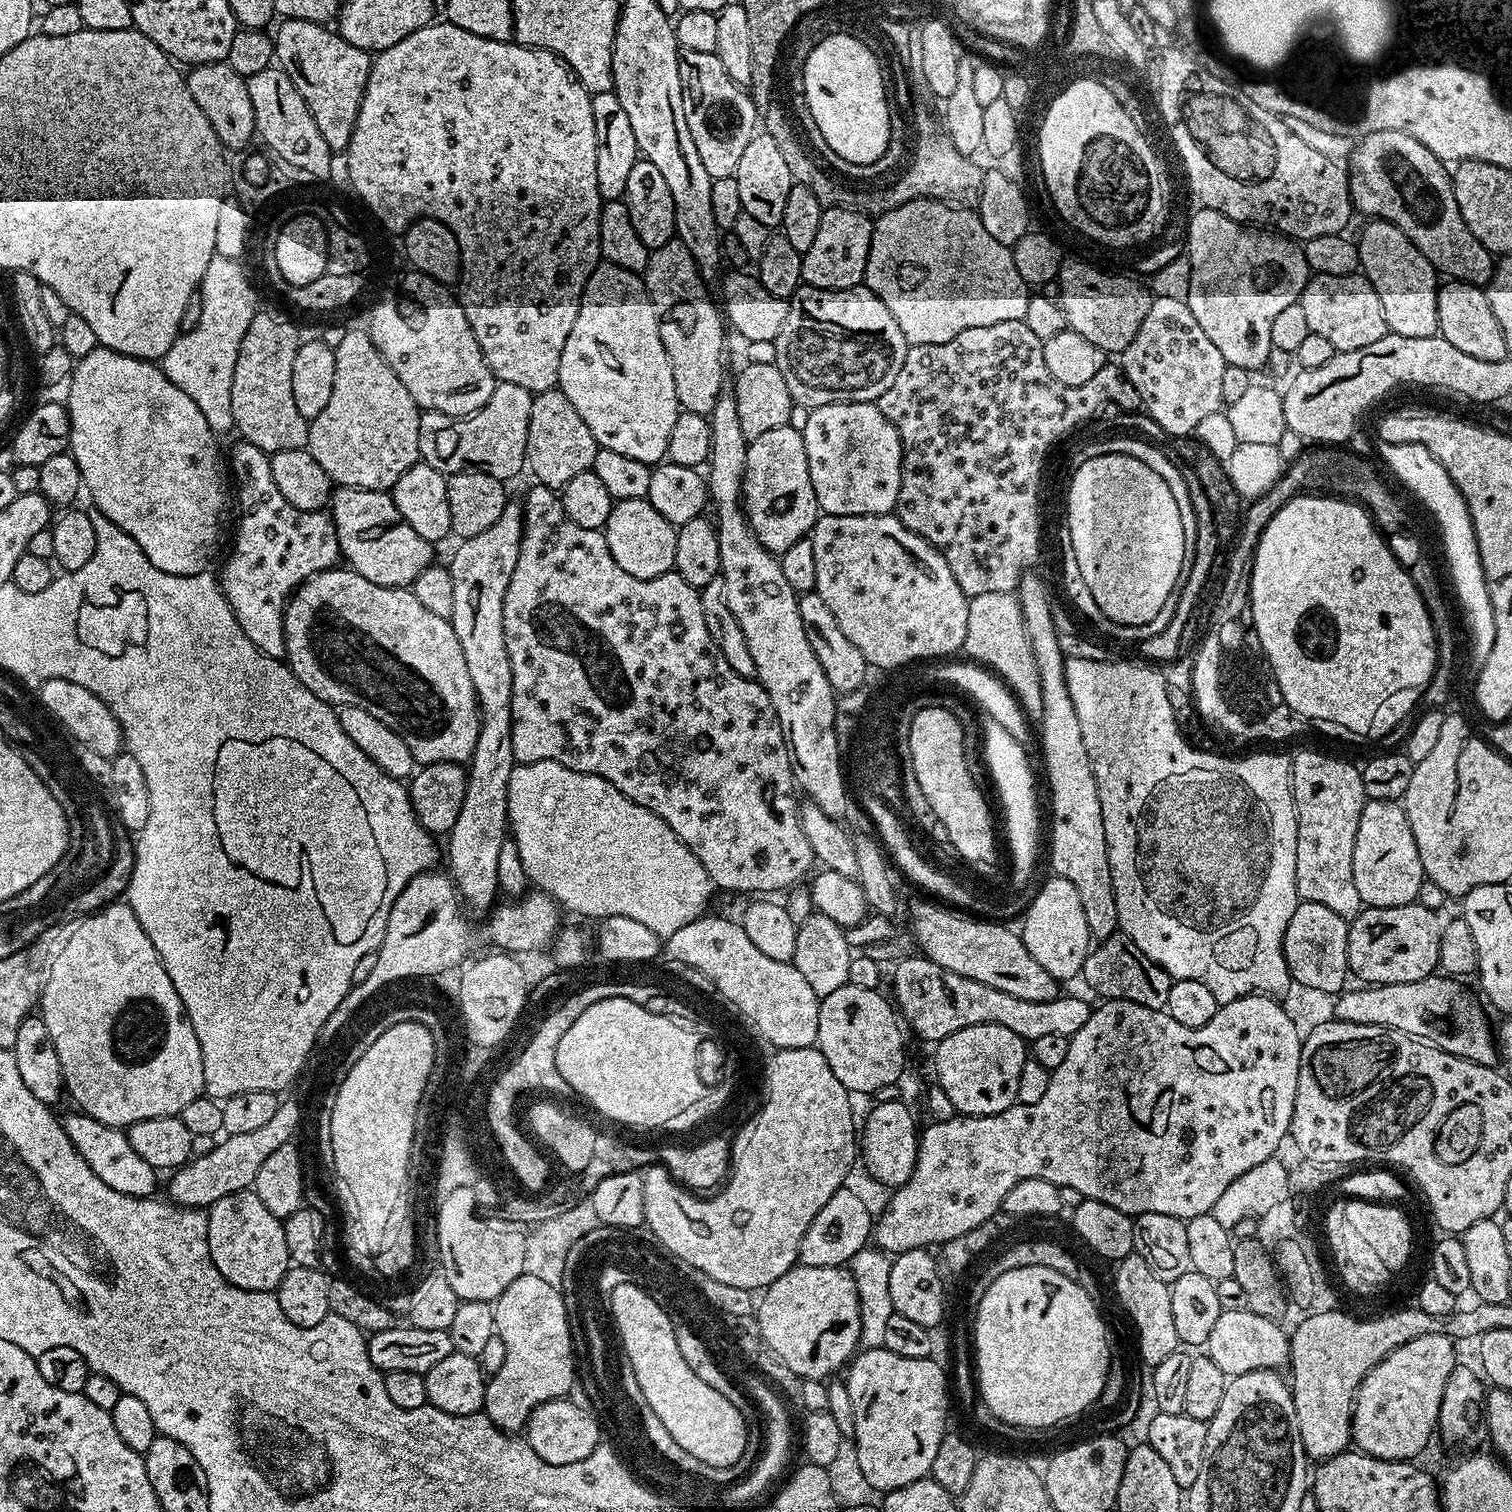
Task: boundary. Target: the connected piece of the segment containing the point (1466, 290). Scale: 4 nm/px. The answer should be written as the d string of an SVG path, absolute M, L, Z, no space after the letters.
M1448 282L1448 285L1437 291L1438 300L1438 332L1457 350L1471 354L1474 358L1482 358L1482 362L1502 362L1509 359L1506 350L1506 338L1502 338L1502 326L1498 326L1498 318L1494 318L1494 310L1490 310L1487 291L1474 284Z

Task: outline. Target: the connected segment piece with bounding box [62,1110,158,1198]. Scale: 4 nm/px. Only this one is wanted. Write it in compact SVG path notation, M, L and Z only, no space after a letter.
M72 1110L68 1117L63 1117L62 1123L78 1154L86 1158L86 1166L90 1166L90 1170L94 1170L94 1174L98 1174L98 1178L102 1178L102 1182L110 1186L110 1190L118 1190L118 1194L145 1198L155 1193L152 1191L156 1188L157 1169L152 1168L150 1162L144 1161L134 1151L134 1146L130 1146L127 1131L111 1128L110 1125L98 1122L94 1117L85 1116L76 1110Z

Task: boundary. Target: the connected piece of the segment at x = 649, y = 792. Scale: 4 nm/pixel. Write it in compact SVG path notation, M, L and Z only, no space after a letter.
M533 483L531 487L528 497L522 500L524 533L518 566L514 566L502 606L502 626L512 671L512 749L517 761L533 764L553 760L570 770L585 772L610 782L623 796L662 818L662 822L666 822L666 826L670 826L676 837L692 851L694 858L702 862L702 870L706 870L709 880L717 889L756 892L752 894L776 894L772 892L779 888L791 889L795 880L802 879L804 875L807 877L813 871L814 857L800 821L801 805L796 804L792 797L792 759L788 755L784 731L767 690L759 680L730 670L730 662L722 658L722 650L718 650L714 638L710 638L710 630L706 630L700 592L690 586L686 578L679 576L675 570L649 580L626 574L626 570L614 562L614 554L610 554L610 546L601 529L578 526L578 522L571 520L562 506L557 489L538 483Z

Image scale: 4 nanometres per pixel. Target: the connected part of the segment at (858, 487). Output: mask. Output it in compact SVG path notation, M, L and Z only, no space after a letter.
M843 400L837 404L813 408L808 413L803 433L810 482L814 486L816 503L821 513L830 516L883 516L895 509L904 447L900 445L896 425L887 420L875 403Z

